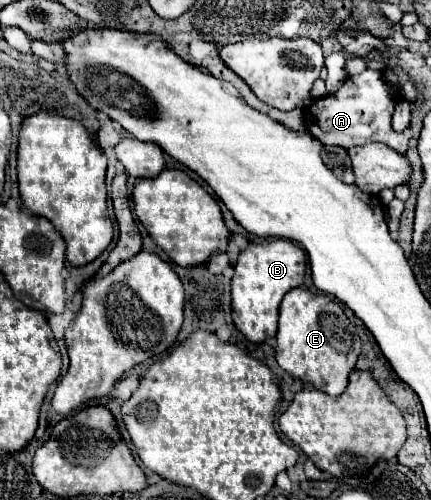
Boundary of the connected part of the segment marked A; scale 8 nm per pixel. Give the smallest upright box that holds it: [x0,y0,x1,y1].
[305,69,413,153]

